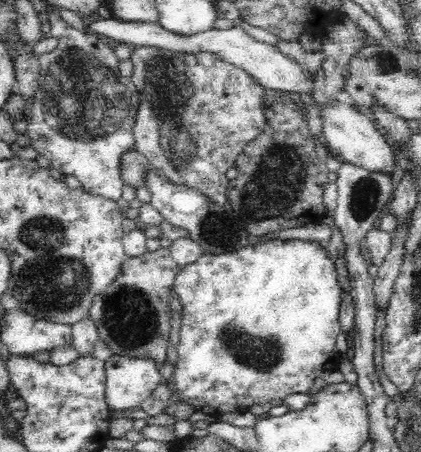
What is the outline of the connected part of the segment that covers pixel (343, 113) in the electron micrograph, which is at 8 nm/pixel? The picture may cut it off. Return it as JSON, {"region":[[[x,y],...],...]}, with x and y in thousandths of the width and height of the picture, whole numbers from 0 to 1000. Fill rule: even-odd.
{"region":[[[796,221],[793,230],[770,232],[765,257],[770,257],[765,296],[774,301],[779,327],[793,341],[803,341],[817,354],[817,361],[867,372],[879,381],[936,385],[936,376],[941,376],[936,327],[922,319],[917,303],[903,294],[903,283],[893,279],[876,250]]]}

